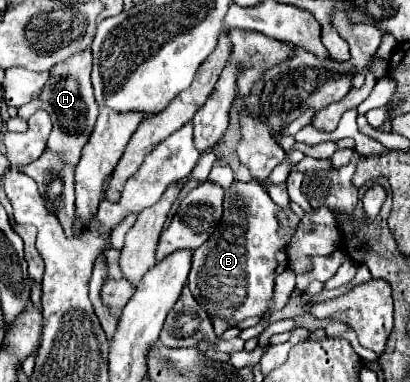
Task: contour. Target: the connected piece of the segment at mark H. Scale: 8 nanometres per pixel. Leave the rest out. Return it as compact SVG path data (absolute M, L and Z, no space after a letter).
M84 50L82 54L72 56L64 64L54 66L50 72L52 78L48 80L40 98L18 108L18 116L22 120L28 120L36 110L46 110L52 116L52 124L54 124L52 134L48 138L48 150L54 150L54 154L62 154L64 162L76 166L78 158L82 156L82 146L86 146L86 138L90 138L94 130L94 122L98 120L98 104L94 102L94 90L90 82L92 54L90 50Z

